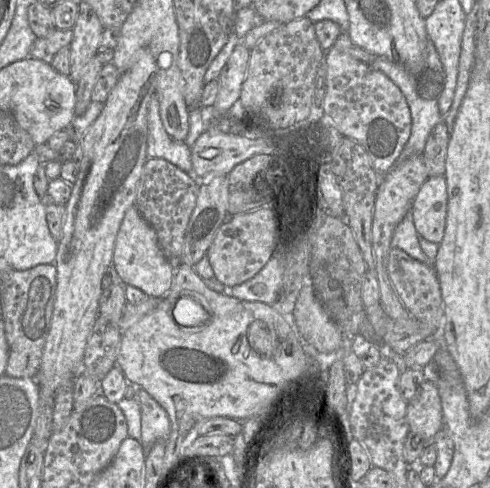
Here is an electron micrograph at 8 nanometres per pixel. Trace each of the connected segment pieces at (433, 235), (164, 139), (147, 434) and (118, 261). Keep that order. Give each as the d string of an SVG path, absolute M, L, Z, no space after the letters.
M443 175L429 177L422 184L410 212L418 236L440 244L447 213L447 184Z
M153 96L148 109L148 158L162 158L174 164L190 176L195 176L191 160L191 148L178 142L166 132L161 117L157 96Z
M143 388L137 390L141 409L141 443L150 449L157 441L166 441L171 430L168 414Z
M136 206L126 211L116 238L113 263L126 285L142 290L149 297L163 297L168 293L175 276L174 269L159 245L156 231L143 218Z

